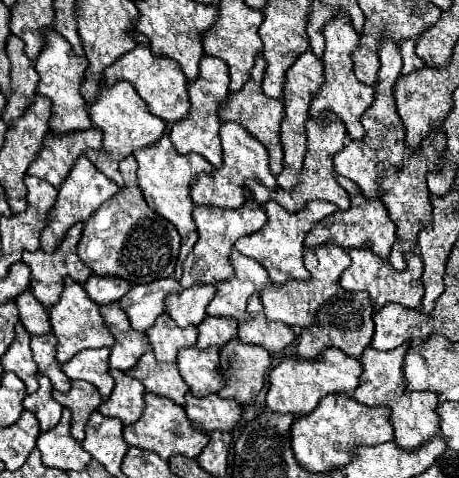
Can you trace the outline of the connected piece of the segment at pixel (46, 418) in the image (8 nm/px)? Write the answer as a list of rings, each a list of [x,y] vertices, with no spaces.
[[[41,373],[37,375],[37,381],[39,381],[39,389],[23,399],[23,407],[37,417],[41,431],[49,431],[59,423],[63,407],[51,397],[53,391],[51,381]]]

